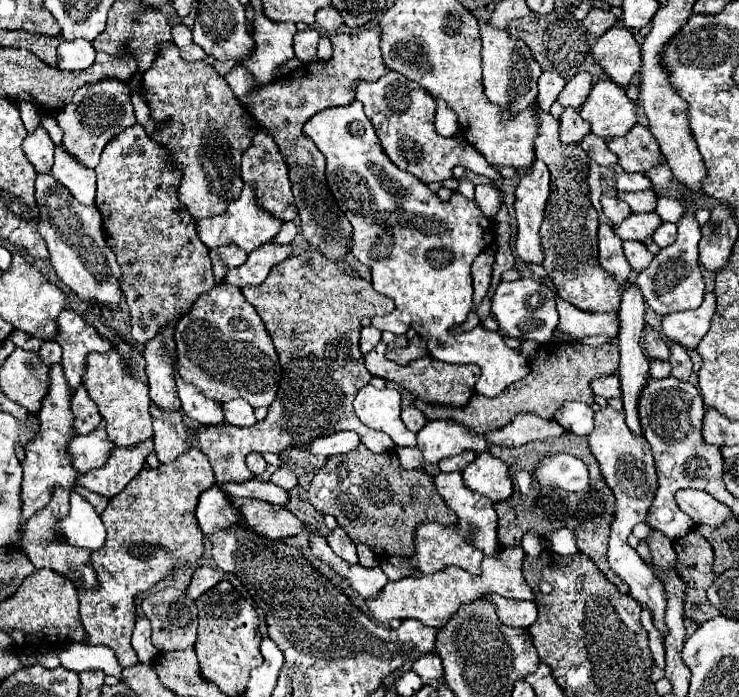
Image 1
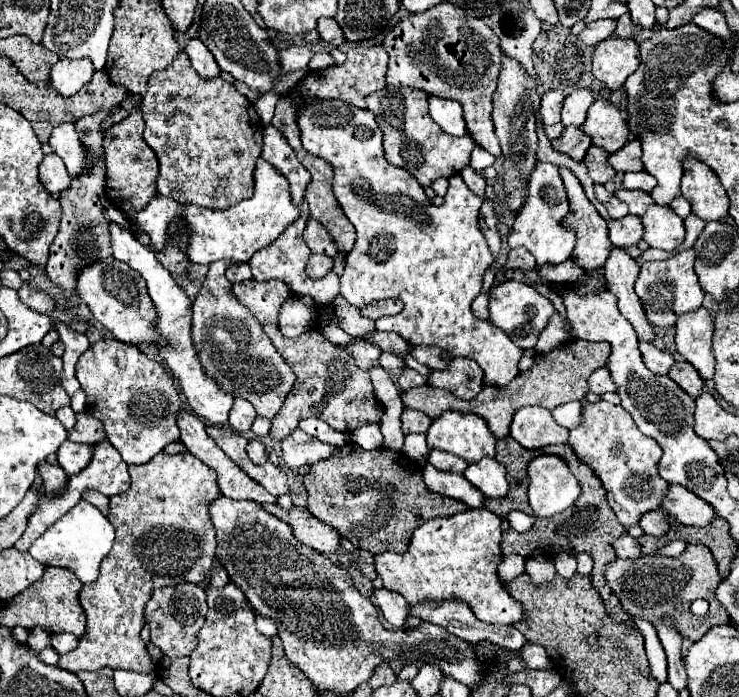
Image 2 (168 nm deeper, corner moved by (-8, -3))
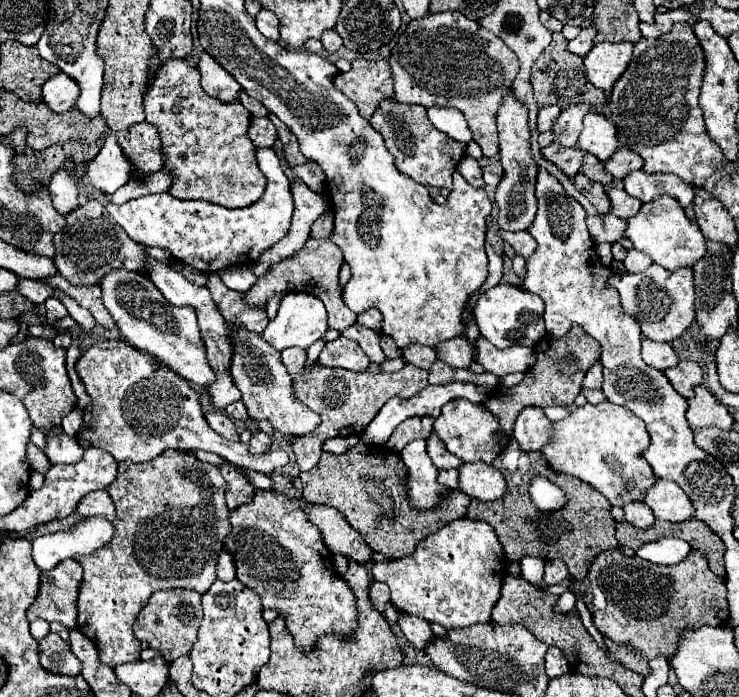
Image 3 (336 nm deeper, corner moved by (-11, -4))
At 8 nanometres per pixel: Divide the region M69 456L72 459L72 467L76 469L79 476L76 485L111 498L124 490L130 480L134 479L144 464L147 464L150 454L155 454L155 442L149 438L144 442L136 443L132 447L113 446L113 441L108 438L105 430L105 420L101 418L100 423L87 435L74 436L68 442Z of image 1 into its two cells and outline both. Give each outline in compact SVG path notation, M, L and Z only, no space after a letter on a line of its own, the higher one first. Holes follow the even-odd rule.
M103 418L92 432L87 435L74 436L68 442L72 467L78 474L88 473L88 471L104 466L109 459L109 452L112 452L113 449L115 446L108 438Z
M153 438L136 443L136 446L117 447L109 452L109 459L104 466L79 474L76 485L107 498L114 497L140 473L150 454L156 455Z

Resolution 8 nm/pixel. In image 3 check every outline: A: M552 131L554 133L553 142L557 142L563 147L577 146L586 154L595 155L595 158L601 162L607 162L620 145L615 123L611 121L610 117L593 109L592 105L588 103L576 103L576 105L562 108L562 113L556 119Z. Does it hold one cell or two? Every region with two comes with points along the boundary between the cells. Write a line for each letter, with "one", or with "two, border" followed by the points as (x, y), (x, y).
A: two, border (592, 109), (583, 118), (582, 129), (578, 134), (576, 145)

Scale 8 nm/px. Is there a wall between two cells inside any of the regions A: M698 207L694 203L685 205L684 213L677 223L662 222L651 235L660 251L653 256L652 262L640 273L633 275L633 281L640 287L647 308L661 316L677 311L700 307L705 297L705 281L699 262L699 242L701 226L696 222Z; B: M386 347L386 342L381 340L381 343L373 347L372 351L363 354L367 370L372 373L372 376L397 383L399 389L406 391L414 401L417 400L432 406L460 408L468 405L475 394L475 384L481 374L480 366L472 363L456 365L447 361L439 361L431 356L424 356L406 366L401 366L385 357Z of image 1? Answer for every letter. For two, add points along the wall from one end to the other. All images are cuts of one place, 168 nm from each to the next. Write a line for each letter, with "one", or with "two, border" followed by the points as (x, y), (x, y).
A: two, border (676, 224), (674, 240), (661, 248)
B: one

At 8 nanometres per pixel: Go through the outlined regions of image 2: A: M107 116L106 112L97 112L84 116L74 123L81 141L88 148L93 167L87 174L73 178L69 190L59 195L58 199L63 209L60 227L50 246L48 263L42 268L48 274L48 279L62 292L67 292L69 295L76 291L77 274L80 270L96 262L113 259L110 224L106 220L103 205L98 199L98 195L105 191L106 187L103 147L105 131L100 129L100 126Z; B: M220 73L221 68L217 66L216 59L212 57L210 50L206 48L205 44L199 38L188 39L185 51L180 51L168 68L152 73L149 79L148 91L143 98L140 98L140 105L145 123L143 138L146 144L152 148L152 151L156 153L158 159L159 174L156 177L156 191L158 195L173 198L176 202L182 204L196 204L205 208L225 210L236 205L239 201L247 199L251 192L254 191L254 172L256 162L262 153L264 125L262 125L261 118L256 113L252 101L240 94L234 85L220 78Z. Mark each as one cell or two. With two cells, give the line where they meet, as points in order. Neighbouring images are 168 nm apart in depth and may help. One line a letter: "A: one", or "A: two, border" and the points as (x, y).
A: one
B: two, border (185, 51), (193, 69), (201, 77), (204, 79), (219, 77)

